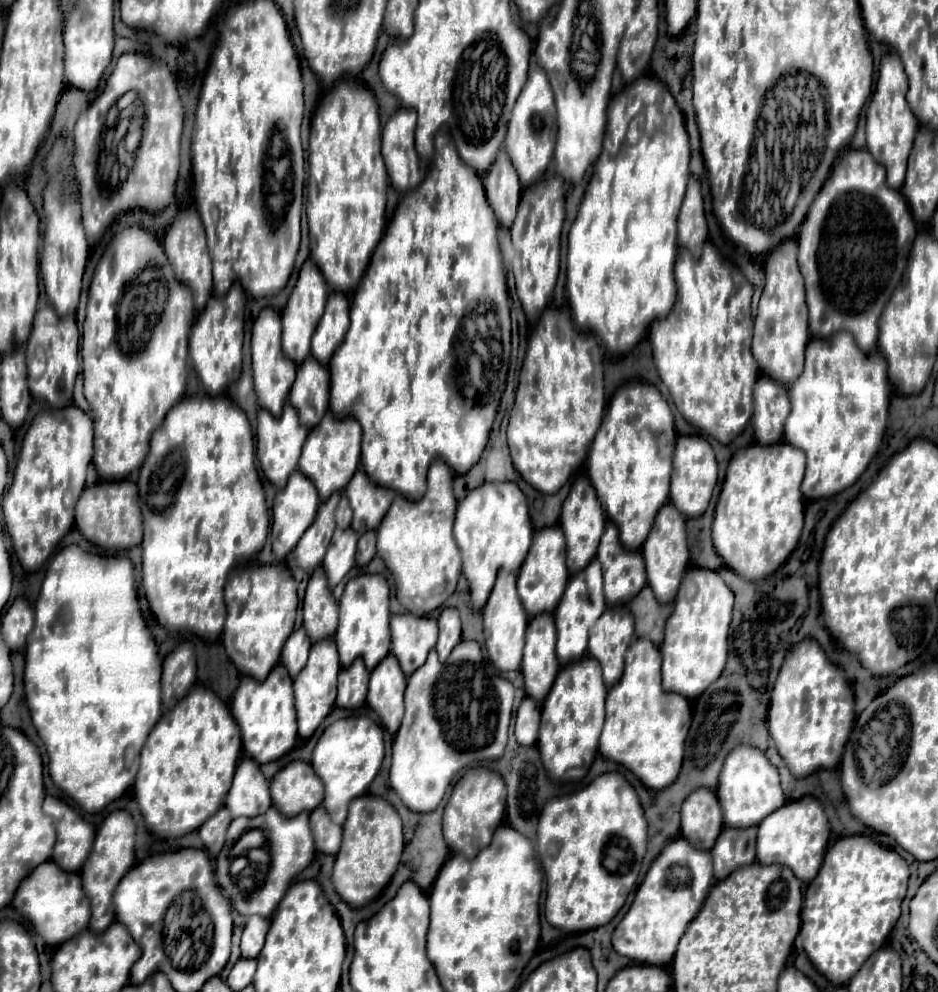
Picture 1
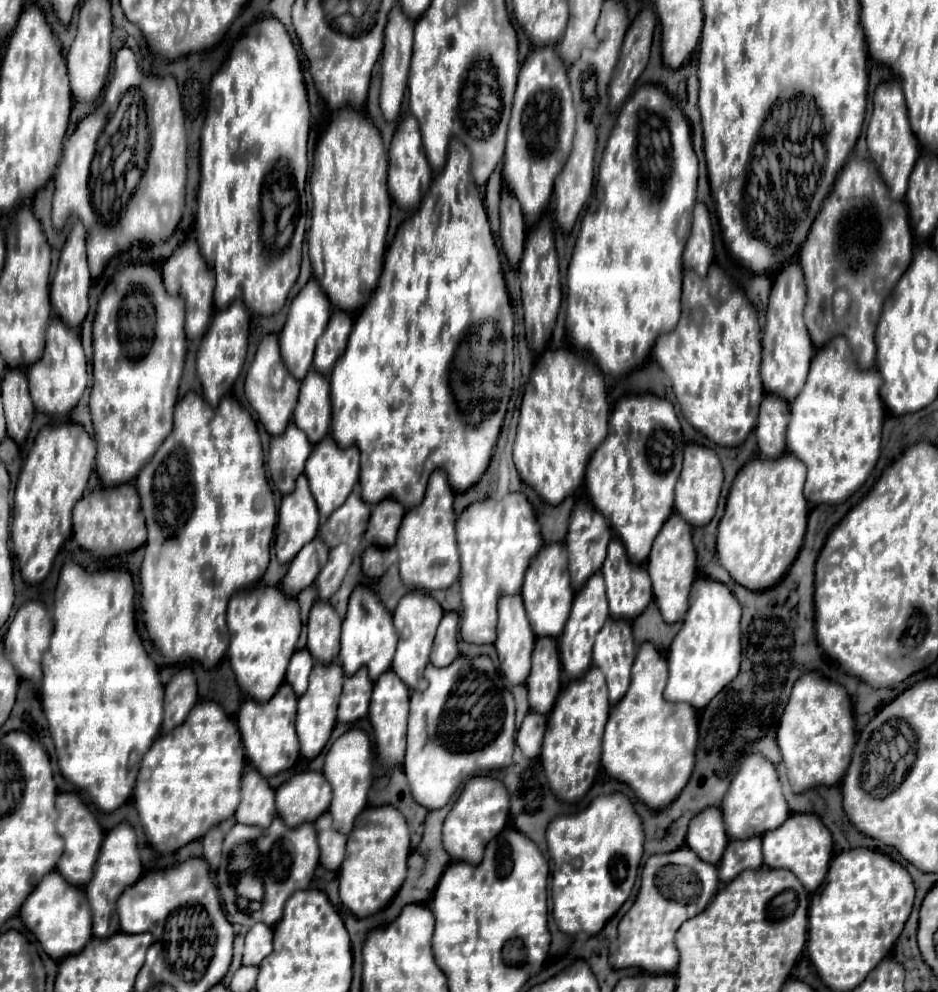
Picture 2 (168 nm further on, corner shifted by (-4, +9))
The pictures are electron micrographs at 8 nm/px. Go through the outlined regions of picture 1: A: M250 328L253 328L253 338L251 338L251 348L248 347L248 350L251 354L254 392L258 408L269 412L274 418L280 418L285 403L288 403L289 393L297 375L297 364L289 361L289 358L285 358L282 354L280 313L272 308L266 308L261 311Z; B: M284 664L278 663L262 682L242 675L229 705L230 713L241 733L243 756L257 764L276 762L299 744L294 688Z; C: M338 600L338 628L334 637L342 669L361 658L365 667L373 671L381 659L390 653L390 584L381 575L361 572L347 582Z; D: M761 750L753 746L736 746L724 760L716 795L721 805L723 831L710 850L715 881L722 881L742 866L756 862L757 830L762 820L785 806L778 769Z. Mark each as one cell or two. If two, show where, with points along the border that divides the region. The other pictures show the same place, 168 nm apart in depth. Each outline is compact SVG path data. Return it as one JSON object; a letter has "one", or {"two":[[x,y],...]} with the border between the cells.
{"A":"one","B":"one","C":"one","D":{"two":[[724,827],[741,828],[757,827]]}}

